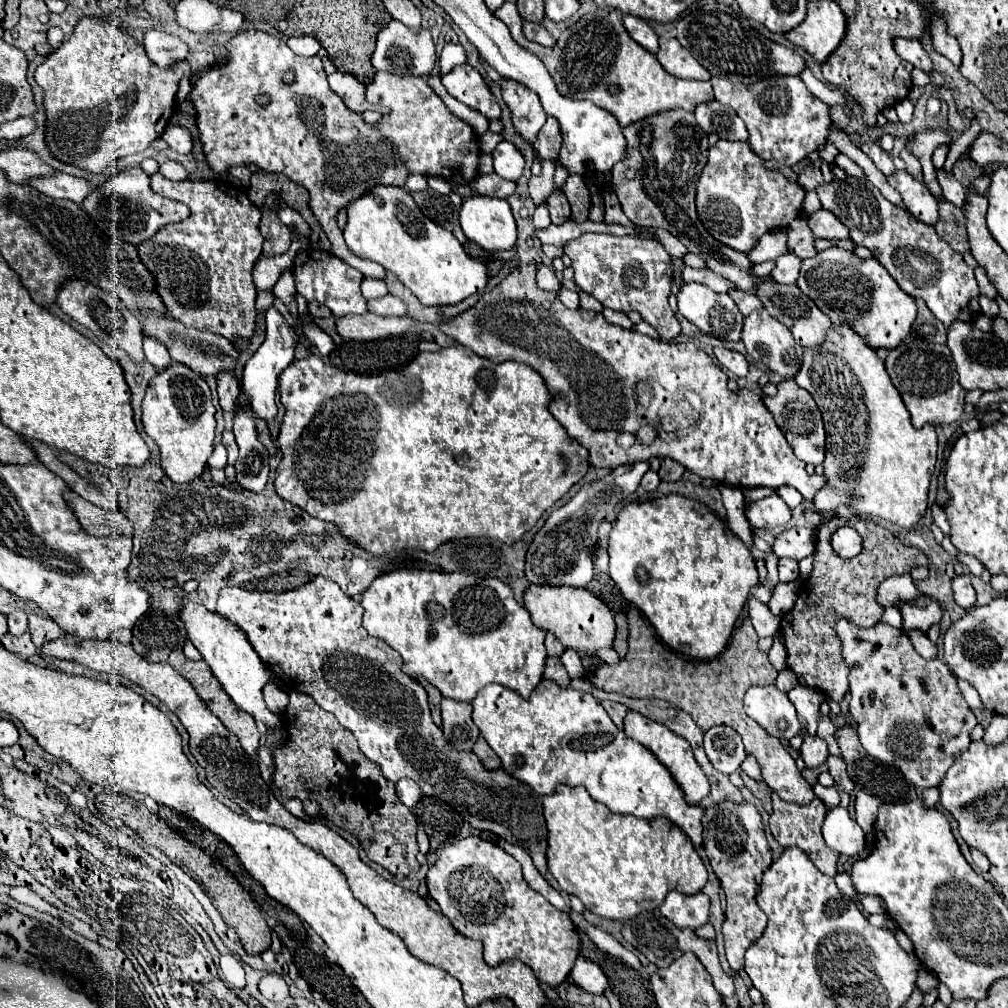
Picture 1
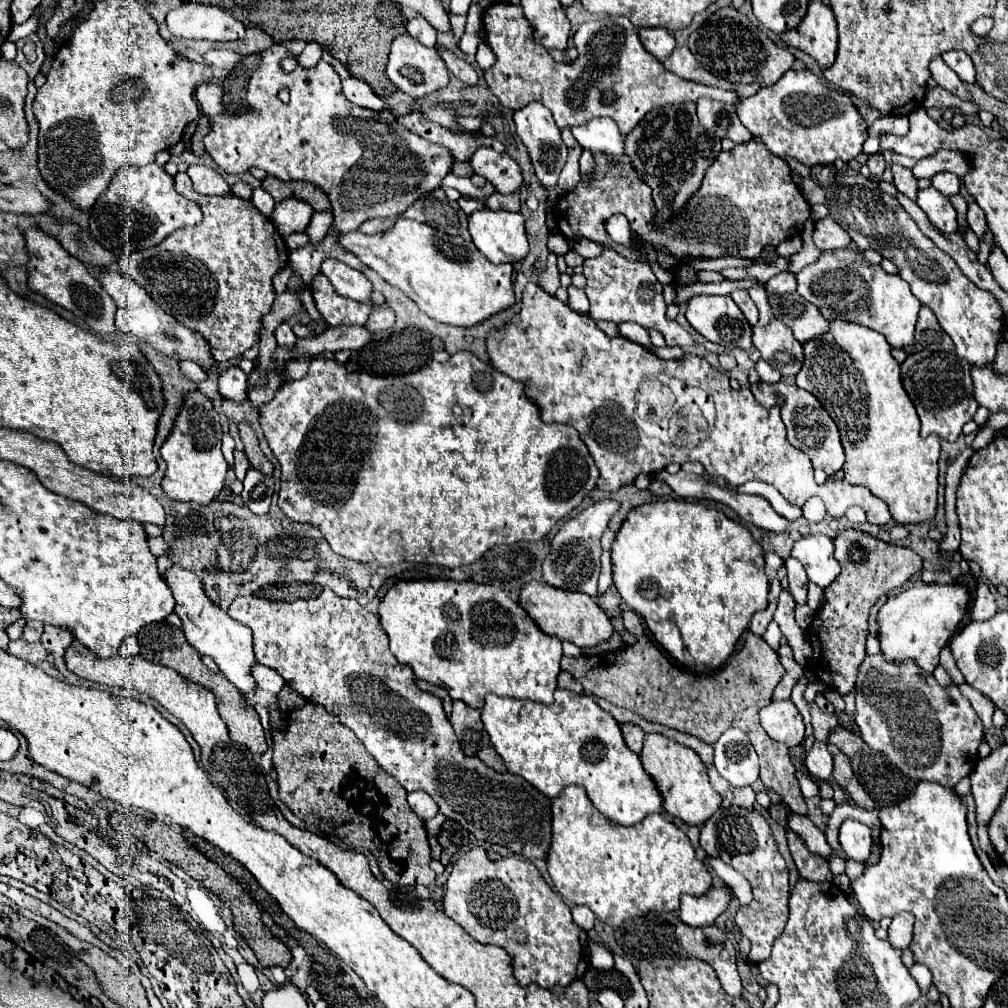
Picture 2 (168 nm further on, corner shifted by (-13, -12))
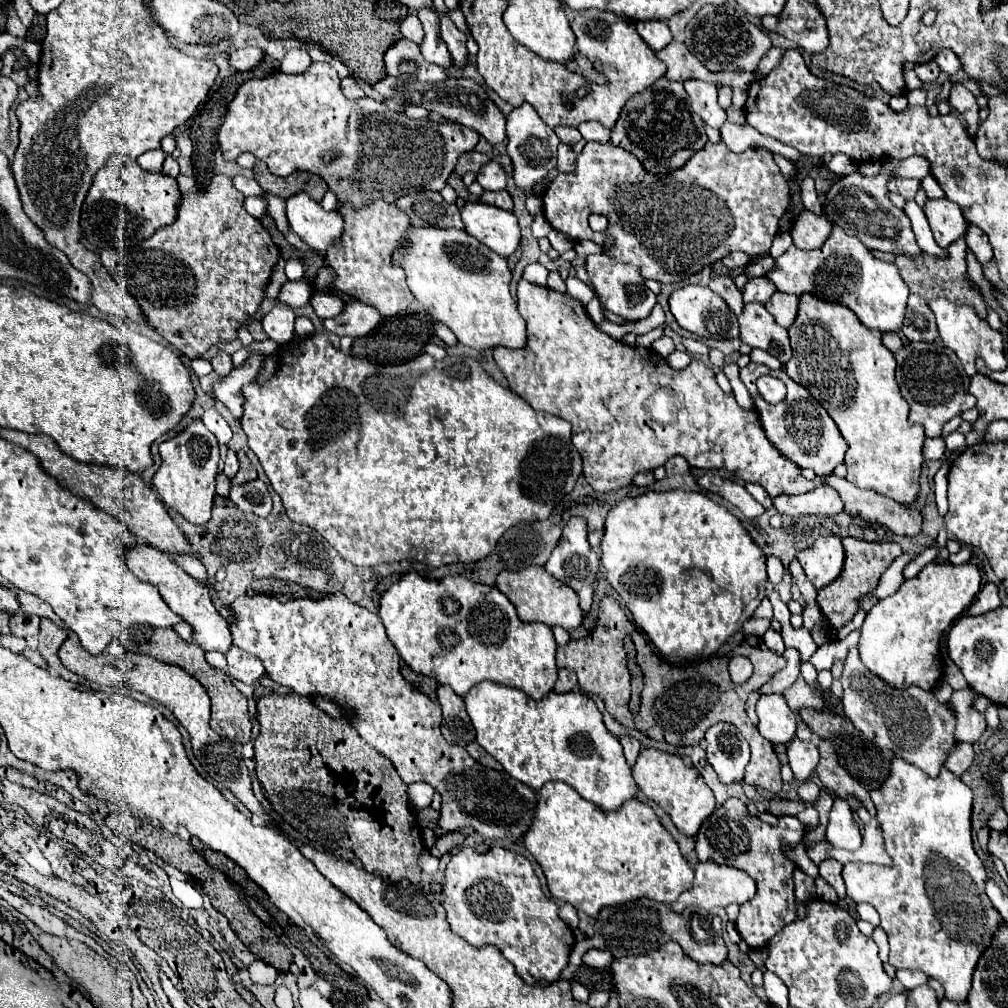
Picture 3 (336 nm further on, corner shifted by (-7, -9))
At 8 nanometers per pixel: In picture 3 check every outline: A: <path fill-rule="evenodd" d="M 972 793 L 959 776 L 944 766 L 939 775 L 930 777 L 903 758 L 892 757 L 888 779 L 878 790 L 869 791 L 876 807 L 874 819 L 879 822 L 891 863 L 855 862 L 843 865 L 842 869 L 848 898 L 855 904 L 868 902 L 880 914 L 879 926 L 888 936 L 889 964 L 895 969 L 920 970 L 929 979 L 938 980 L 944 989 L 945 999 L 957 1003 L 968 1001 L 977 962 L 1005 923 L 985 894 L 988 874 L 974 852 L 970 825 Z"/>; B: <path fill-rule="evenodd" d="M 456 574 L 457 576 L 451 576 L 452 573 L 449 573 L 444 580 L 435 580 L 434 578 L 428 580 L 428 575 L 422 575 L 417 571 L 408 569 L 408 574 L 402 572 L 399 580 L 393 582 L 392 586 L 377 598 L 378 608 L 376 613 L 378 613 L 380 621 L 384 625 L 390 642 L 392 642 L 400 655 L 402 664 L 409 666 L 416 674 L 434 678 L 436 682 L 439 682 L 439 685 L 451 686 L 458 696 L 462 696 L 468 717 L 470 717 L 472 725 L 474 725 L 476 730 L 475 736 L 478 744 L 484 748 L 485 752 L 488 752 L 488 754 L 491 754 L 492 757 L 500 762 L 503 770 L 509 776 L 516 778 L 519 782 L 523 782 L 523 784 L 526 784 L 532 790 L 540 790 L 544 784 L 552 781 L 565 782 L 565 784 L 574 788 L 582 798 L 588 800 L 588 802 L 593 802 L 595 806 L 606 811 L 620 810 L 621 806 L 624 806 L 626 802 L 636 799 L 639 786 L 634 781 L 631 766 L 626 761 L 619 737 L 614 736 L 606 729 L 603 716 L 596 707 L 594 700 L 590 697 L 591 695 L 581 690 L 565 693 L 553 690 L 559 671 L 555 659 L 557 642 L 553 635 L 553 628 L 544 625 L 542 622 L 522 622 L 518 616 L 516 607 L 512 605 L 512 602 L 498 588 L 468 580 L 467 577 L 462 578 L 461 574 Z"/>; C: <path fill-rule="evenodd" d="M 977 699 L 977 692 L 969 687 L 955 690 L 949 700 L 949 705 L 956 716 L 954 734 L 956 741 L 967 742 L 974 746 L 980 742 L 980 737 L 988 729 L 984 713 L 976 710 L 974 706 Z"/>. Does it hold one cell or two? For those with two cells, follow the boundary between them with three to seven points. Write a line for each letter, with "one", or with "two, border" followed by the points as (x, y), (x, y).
A: one
B: two, border (552, 691), (541, 699), (535, 699), (522, 689), (482, 680), (463, 697)
C: one

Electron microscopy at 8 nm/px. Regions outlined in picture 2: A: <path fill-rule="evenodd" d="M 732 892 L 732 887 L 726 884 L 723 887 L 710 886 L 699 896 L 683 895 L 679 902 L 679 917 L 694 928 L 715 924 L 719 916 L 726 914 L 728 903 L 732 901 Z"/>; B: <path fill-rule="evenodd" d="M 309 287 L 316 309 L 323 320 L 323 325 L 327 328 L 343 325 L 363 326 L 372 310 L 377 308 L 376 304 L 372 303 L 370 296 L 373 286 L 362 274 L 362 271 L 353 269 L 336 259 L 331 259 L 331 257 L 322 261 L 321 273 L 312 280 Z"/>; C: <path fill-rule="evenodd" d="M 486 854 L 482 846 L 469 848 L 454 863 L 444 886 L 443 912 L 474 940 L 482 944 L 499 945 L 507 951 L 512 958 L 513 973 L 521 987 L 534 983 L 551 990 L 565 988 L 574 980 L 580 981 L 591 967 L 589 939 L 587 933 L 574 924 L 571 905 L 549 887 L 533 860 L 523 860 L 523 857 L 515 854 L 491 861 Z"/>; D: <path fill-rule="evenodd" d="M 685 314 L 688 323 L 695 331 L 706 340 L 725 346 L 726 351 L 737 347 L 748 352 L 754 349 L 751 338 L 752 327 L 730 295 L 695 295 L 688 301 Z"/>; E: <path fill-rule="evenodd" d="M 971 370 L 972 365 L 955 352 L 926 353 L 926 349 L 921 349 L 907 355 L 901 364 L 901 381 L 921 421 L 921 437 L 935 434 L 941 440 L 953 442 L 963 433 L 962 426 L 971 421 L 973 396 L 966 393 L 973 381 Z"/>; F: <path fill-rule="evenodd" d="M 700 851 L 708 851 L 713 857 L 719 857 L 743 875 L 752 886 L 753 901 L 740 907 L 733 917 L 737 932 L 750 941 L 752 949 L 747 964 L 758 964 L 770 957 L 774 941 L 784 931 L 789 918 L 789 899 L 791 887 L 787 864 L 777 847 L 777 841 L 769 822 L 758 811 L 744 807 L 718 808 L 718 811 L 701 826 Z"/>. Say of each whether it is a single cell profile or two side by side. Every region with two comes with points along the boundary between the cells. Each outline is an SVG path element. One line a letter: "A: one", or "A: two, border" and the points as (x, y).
A: one
B: two, border (321, 273), (341, 296), (367, 303), (373, 309)
C: one
D: one
E: one
F: one

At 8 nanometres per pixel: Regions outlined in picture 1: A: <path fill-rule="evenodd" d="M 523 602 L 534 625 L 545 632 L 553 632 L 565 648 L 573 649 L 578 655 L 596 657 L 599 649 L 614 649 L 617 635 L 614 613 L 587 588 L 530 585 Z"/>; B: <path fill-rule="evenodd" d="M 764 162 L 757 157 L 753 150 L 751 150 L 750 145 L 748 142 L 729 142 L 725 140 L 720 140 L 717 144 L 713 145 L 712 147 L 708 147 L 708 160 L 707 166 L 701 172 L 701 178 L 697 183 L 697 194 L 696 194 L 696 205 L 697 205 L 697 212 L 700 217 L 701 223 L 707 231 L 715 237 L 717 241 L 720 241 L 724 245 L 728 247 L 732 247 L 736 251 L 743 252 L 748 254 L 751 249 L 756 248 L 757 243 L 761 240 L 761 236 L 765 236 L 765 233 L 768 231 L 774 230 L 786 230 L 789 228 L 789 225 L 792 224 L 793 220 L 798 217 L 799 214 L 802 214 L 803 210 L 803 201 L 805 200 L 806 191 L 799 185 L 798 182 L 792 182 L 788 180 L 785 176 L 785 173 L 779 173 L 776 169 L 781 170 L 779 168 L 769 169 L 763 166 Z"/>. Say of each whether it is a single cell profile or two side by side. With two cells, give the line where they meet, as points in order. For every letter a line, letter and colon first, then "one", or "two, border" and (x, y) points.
A: one
B: one

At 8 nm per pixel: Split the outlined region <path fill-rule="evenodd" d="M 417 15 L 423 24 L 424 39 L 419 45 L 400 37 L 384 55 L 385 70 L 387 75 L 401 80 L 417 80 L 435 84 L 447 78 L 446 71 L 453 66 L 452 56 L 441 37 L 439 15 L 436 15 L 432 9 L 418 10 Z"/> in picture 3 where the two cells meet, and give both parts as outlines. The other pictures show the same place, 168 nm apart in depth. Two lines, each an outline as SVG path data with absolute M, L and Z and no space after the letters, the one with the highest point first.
M432 9L418 10L417 15L424 29L424 39L419 45L422 56L427 62L436 64L447 71L453 66L453 61L441 37L439 15L436 15Z
M400 37L384 55L387 75L401 80L417 80L435 84L447 78L444 68L427 62L419 44Z

